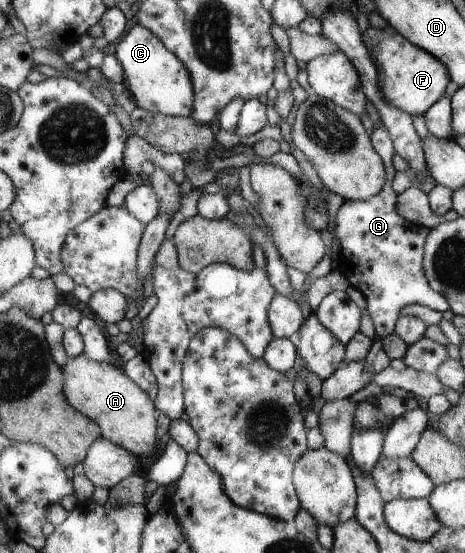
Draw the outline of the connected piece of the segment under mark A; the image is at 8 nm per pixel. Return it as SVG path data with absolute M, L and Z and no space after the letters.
M85 353L79 357L67 357L62 367L65 394L79 413L92 418L102 429L102 437L115 445L123 446L139 458L156 455L157 407L154 400L140 386L135 385L121 369L107 362L91 361Z

